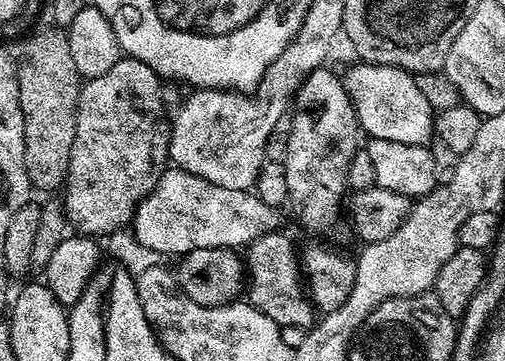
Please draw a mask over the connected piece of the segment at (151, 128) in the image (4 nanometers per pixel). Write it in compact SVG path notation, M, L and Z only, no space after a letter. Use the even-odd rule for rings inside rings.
M120 57L109 72L82 83L77 108L77 132L69 156L67 181L61 190L67 221L83 236L110 236L124 229L134 219L135 209L153 192L169 166L167 149L171 143L169 110L159 95L161 79L158 74L136 58Z

